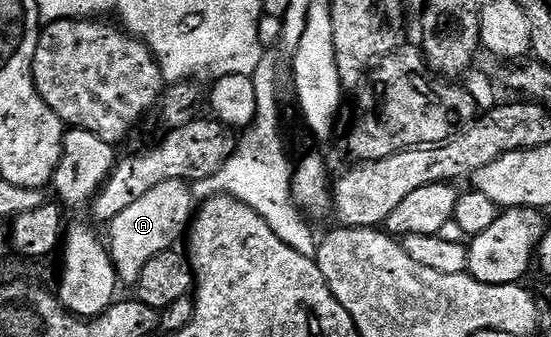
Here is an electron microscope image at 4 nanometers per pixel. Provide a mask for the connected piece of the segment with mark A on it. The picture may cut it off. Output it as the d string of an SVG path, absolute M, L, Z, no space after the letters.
M174 180L161 182L161 186L149 190L137 202L130 204L122 214L117 214L117 218L109 222L111 228L109 251L111 260L115 264L118 283L123 286L138 285L141 270L145 270L149 258L174 249L178 245L175 243L178 242L182 232L184 235L189 217L196 208L197 203L193 200L190 183L185 180Z

